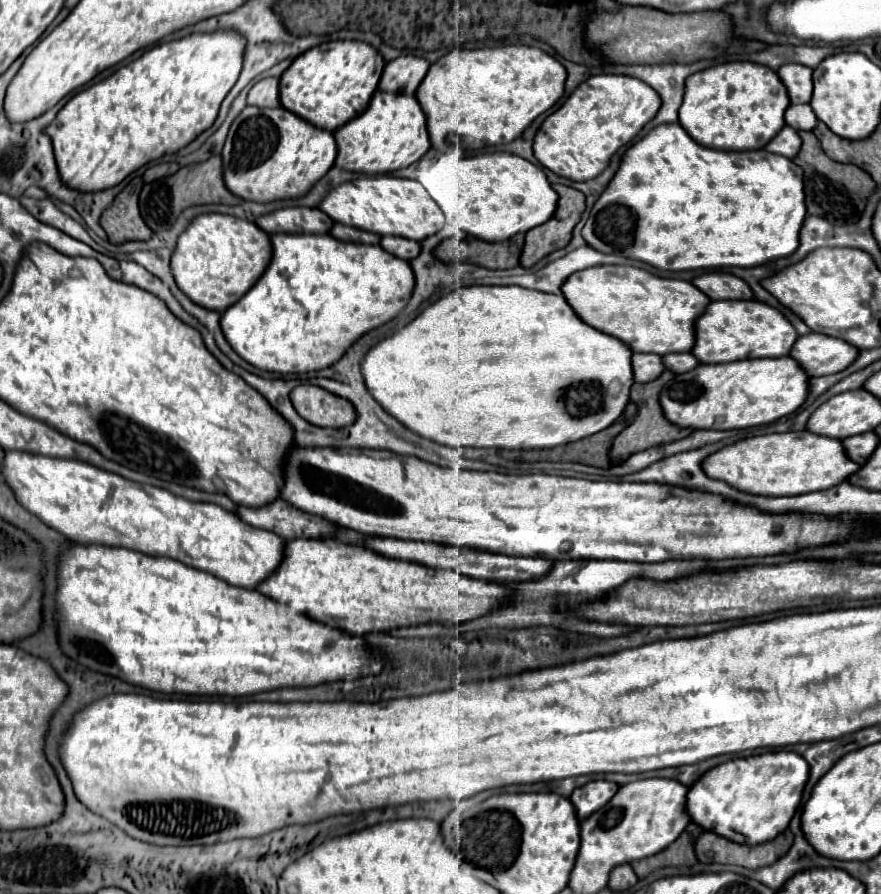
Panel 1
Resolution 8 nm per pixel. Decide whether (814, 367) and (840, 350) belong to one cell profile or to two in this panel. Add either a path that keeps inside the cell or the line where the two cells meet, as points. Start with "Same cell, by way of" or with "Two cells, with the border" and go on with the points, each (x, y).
Same cell, by way of (811, 364), (807, 357)

